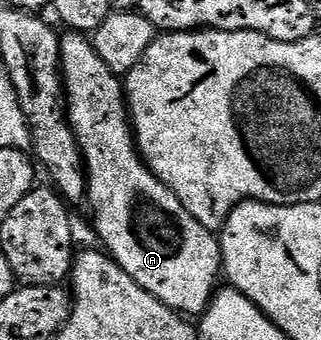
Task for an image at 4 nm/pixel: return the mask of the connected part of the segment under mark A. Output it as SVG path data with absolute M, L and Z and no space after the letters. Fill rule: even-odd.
M73 30L67 31L61 37L62 45L60 46L60 54L62 55L62 78L64 81L64 99L68 109L68 119L74 137L78 140L78 145L82 151L82 158L86 162L86 195L88 197L88 205L94 211L92 223L101 240L101 247L109 254L111 259L122 267L124 274L128 274L128 278L132 278L132 282L136 282L136 286L140 286L148 294L152 294L152 298L156 298L160 302L164 302L164 306L168 306L174 312L181 312L187 318L201 317L202 313L210 306L210 301L214 299L215 292L220 287L220 277L223 275L222 266L222 246L219 237L213 232L209 232L204 226L200 226L200 222L196 222L196 218L192 218L192 214L188 214L188 210L184 210L184 206L180 206L180 198L176 198L176 194L172 194L172 190L168 190L168 186L164 186L164 182L160 182L160 178L156 178L156 174L152 174L152 170L147 166L142 158L141 152L138 151L136 137L132 127L130 118L130 109L126 107L126 90L123 81L112 70L108 70L108 65L104 62L104 58L100 58L100 54L96 54L93 43L83 33Z

